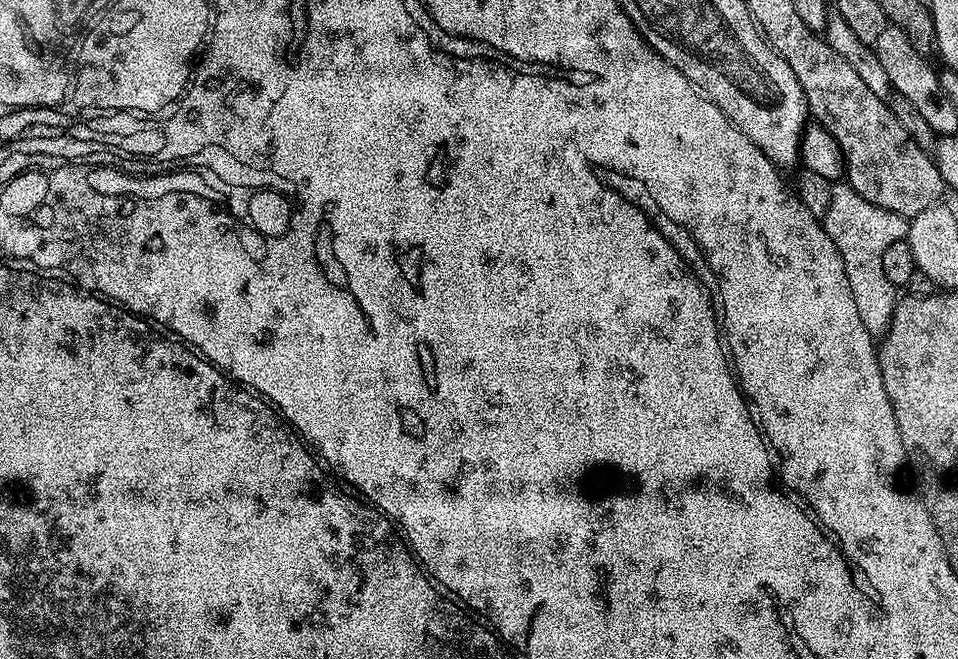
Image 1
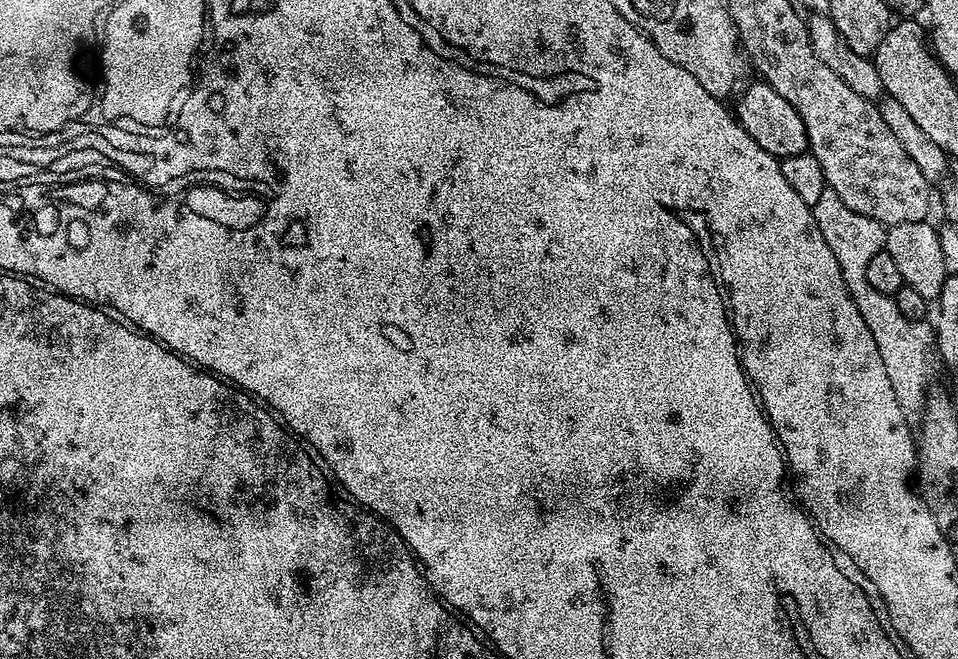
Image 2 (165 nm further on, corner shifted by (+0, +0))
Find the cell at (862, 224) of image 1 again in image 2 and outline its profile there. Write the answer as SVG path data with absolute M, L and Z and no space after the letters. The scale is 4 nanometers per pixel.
M832 188L822 190L818 202L810 207L814 222L818 222L818 230L822 230L822 238L826 238L826 246L830 246L834 258L838 258L838 270L842 270L848 293L854 298L854 306L858 306L858 314L862 314L862 322L866 322L874 342L878 342L878 354L882 354L882 366L890 378L894 398L898 398L898 406L902 406L902 414L909 422L919 421L929 391L928 351L934 348L934 328L927 319L906 318L906 314L898 310L895 296L878 294L878 290L866 282L866 265L870 258L886 248L885 225L874 218L866 218L866 214L850 210L850 206L846 206Z

